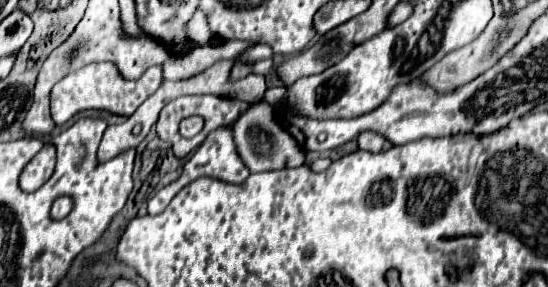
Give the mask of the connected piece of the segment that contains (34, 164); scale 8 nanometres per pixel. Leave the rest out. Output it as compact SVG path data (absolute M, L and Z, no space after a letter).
M44 143L44 147L38 151L38 155L24 167L24 171L20 175L20 187L24 191L36 191L50 179L54 165L56 165L54 147L50 147L50 143Z

